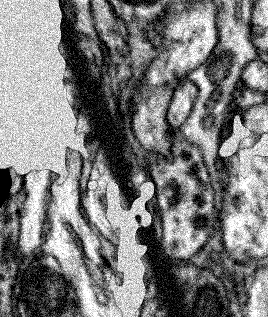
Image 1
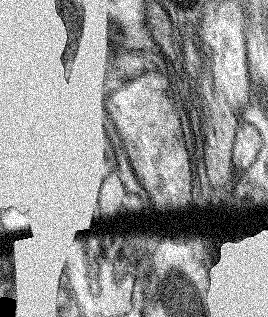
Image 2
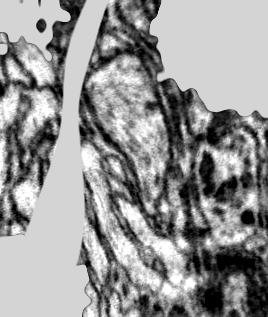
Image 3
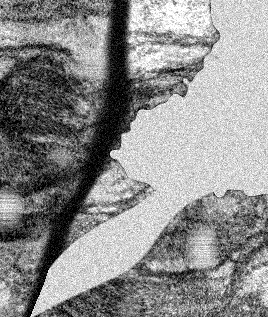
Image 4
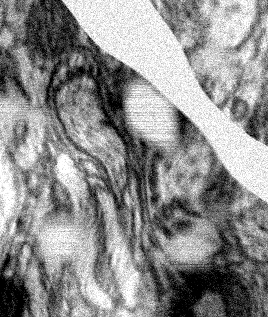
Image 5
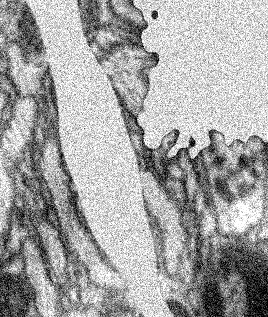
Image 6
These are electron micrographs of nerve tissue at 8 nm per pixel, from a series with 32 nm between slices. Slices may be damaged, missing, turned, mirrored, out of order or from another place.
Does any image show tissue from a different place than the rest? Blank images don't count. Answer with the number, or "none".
4

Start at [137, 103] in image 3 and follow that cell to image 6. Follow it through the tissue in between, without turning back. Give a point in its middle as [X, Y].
[130, 73]

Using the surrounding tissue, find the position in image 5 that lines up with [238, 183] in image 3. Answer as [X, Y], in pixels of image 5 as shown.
[175, 208]

